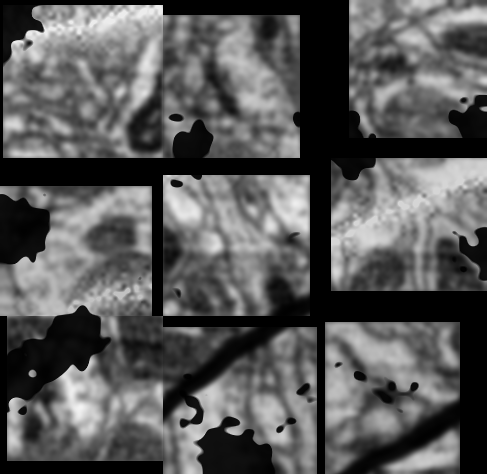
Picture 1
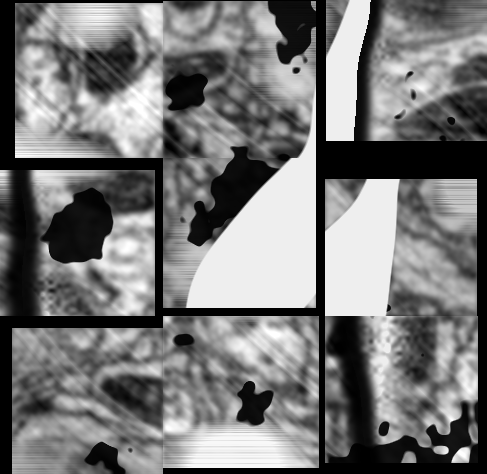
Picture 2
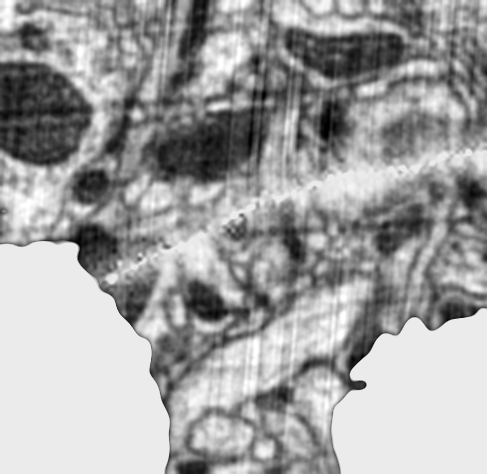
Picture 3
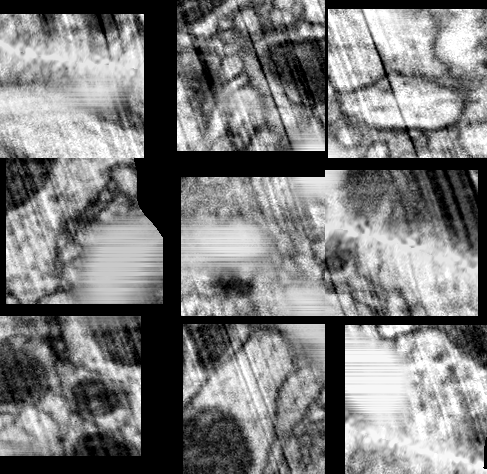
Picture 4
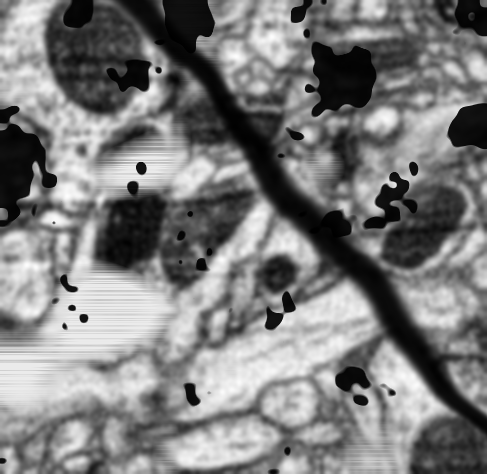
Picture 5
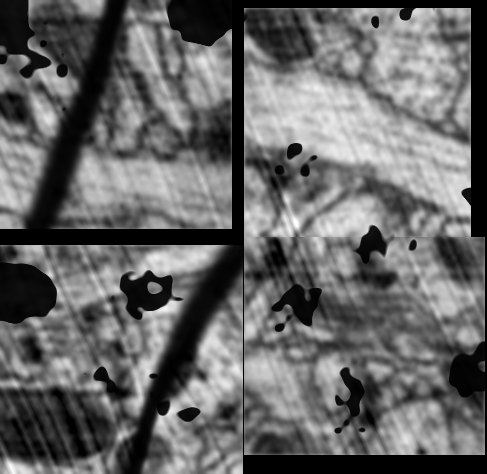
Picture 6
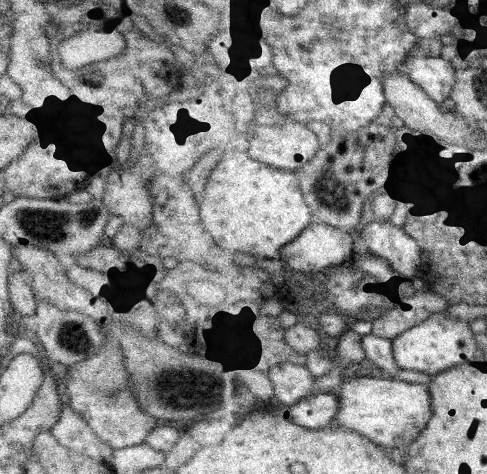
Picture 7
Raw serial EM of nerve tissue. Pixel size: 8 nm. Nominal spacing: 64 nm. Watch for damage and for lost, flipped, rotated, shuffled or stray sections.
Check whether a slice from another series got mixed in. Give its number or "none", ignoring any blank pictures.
7

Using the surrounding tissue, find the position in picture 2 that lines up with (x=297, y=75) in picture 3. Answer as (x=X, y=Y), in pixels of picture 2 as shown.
(x=210, y=97)

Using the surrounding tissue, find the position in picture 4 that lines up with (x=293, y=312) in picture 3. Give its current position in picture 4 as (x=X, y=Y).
(x=80, y=114)

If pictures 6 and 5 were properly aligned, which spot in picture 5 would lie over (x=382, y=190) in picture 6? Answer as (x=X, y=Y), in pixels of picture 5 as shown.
(x=382, y=345)

